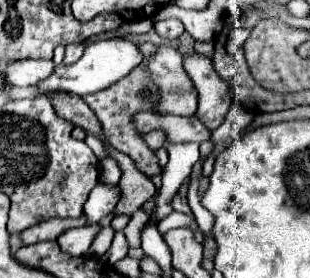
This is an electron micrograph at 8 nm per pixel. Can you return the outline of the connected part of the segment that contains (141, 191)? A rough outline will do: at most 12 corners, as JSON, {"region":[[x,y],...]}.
{"region":[[103,146],[117,160],[121,200],[113,214],[137,212],[155,196],[149,176],[131,158]]}

